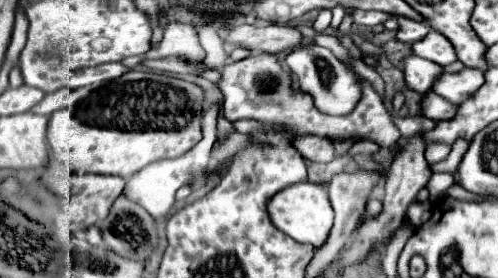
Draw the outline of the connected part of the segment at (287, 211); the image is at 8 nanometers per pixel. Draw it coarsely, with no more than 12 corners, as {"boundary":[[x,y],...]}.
{"boundary":[[303,182],[277,192],[273,226],[321,248],[333,226],[325,188]]}

